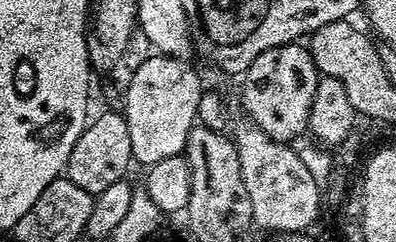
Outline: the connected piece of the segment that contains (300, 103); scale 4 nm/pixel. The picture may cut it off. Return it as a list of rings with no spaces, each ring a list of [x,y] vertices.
[[[292,44],[269,48],[269,52],[261,52],[253,64],[242,75],[243,78],[243,106],[247,109],[246,117],[255,125],[260,126],[265,133],[278,142],[290,143],[299,133],[308,129],[307,121],[313,104],[313,92],[317,88],[321,75],[311,59],[311,51],[306,45]]]

